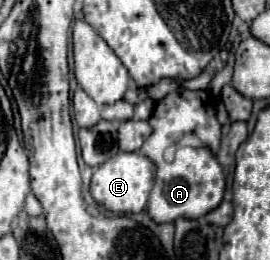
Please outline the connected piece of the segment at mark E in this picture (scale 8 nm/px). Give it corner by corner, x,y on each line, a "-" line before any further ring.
119,152
115,154
115,158
109,158
93,172
91,196
95,198
97,204
115,214
141,212
145,210
149,192
153,188
153,174
155,174
155,164
147,156
141,156
137,152

